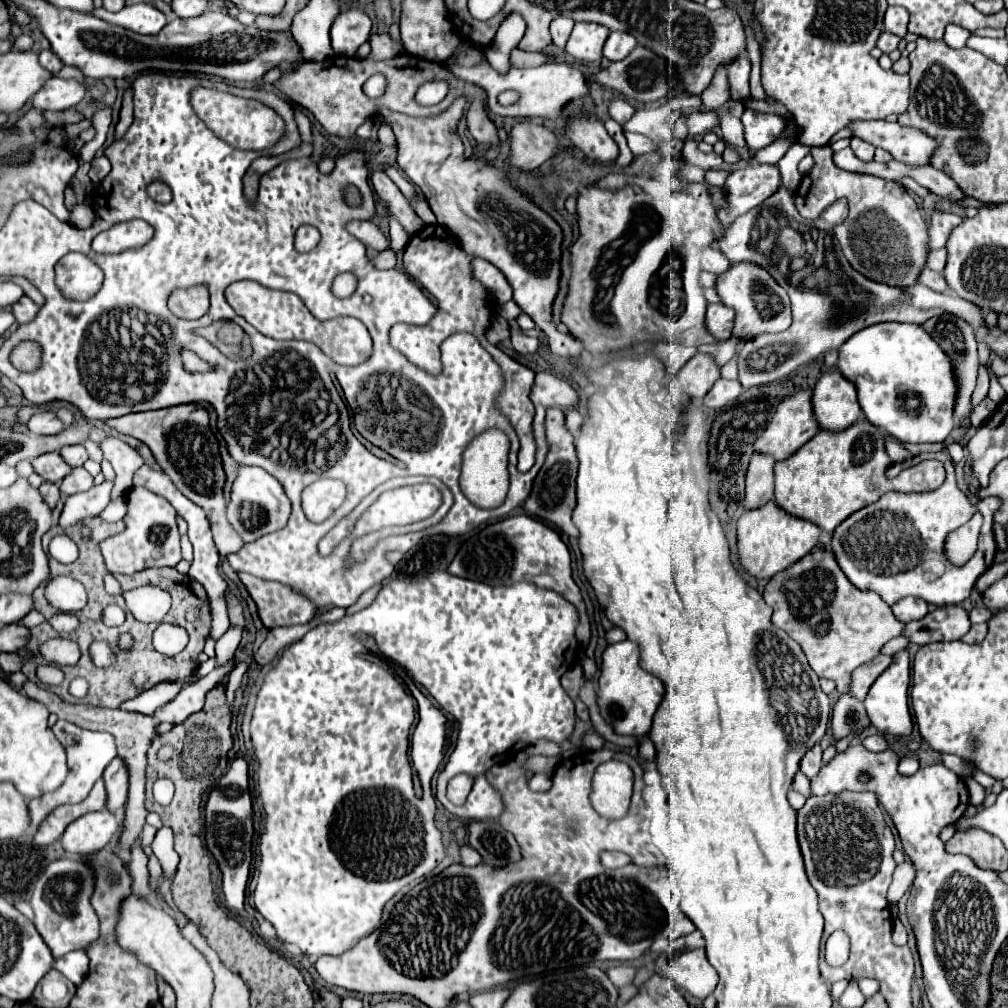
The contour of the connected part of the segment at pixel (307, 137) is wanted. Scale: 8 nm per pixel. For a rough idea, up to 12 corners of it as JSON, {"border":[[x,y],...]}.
{"border":[[296,110],[298,130],[302,140],[312,144],[312,124]]}

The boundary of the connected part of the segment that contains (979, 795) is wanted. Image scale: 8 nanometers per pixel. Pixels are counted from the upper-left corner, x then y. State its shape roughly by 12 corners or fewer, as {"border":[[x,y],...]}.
{"border":[[964,780],[970,792],[970,804],[984,806],[986,788],[976,780]]}

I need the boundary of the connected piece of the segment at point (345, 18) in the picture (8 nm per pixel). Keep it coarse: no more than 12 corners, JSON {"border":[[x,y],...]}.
{"border":[[362,10],[336,16],[330,38],[340,56],[354,56],[370,38],[372,20]]}

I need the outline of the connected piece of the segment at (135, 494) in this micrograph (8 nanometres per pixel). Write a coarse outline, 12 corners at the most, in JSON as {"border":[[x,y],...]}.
{"border":[[128,492],[124,532],[100,542],[112,574],[182,560],[176,510]]}

